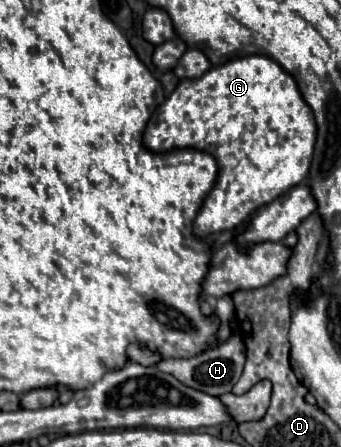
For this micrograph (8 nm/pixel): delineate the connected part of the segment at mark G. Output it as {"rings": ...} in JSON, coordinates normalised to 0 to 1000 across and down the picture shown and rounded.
{"rings":[[[710,125],[657,148],[616,152],[575,179],[534,179],[504,215],[440,260],[416,318],[457,345],[516,331],[563,331],[604,340],[633,358],[633,412],[598,443],[598,456],[569,492],[569,528],[604,532],[657,515],[686,515],[762,461],[897,403],[927,318],[927,273],[915,268],[915,246],[891,233],[862,174],[833,161],[821,143],[786,125]]]}

